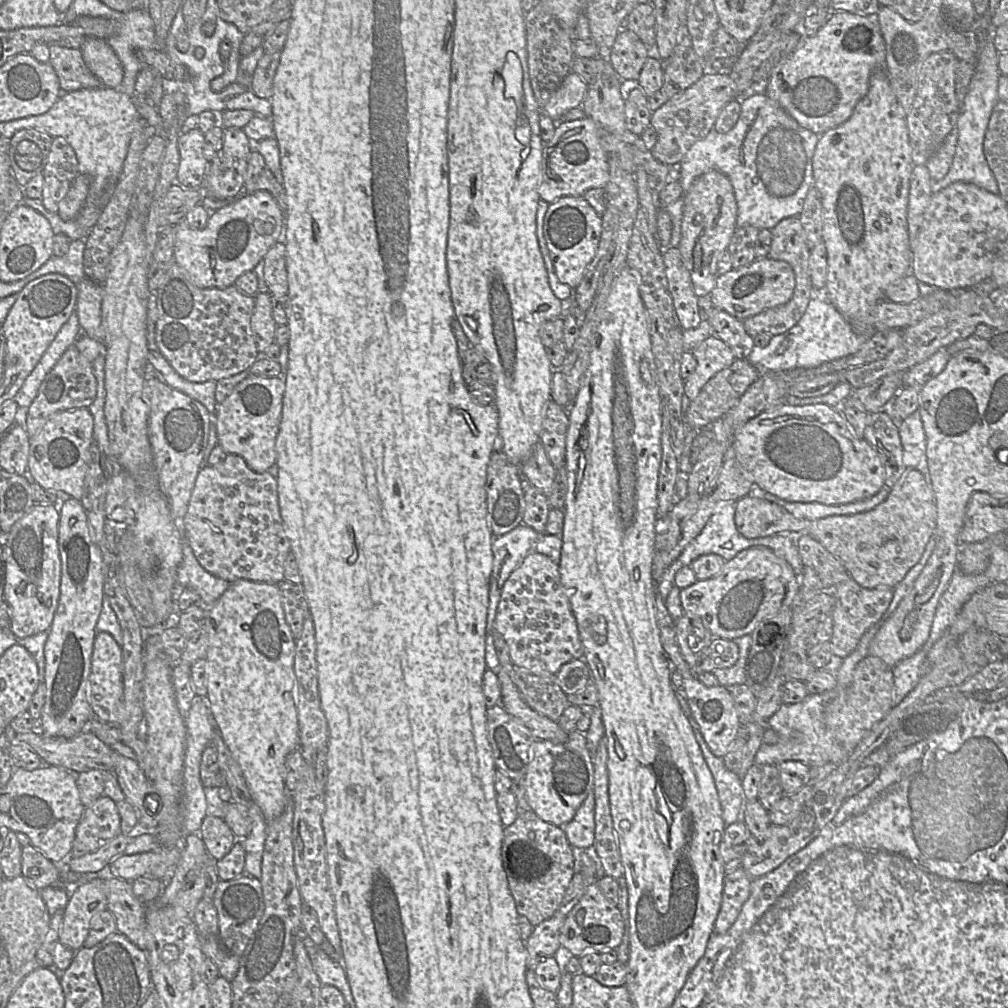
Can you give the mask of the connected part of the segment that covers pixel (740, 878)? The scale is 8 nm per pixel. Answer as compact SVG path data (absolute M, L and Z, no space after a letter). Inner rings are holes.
M737 868L726 871L719 912L713 934L724 934L737 919L742 906L749 897L752 878Z

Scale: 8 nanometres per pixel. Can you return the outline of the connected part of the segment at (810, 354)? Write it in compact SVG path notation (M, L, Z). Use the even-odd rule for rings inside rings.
M821 292L811 298L805 313L795 326L783 334L772 336L763 348L754 346L748 361L760 372L815 368L856 353L870 336L854 330Z

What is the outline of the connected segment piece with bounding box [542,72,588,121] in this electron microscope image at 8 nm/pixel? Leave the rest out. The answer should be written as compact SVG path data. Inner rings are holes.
M570 72L542 109L554 121L569 121L563 120L564 114L570 109L581 107L587 90L588 85L584 80Z

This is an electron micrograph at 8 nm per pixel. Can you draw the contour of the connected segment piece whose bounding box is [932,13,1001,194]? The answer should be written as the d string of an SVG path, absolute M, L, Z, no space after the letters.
M989 13L984 18L977 17L973 29L977 40L977 62L967 93L961 103L955 125L955 128L958 130L956 150L947 174L941 180L933 182L933 194L955 182L973 183L991 193L998 193L997 182L988 166L983 150L983 141L989 118L995 104L1000 101L998 98L998 81L1001 72L998 67L999 53L993 43L995 30L996 28L991 23Z

